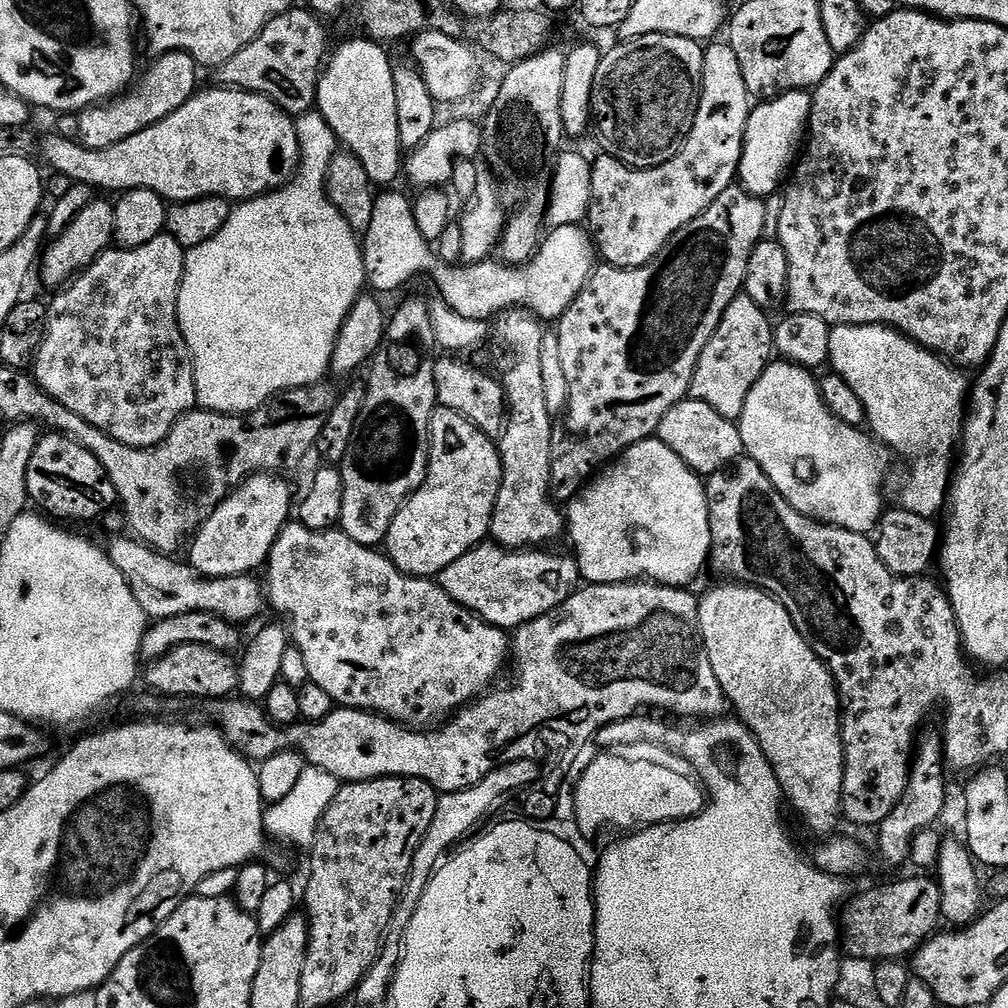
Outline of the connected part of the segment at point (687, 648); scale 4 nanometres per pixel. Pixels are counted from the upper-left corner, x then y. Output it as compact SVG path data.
M651 582L588 584L577 588L560 608L515 629L510 656L520 663L516 668L516 685L513 688L497 687L473 700L451 720L439 725L438 730L409 728L407 724L397 724L376 712L343 706L321 720L284 727L272 723L259 703L243 698L228 698L219 705L218 727L228 739L228 745L252 762L274 758L274 754L291 749L303 754L311 767L326 770L326 774L334 774L341 782L353 784L359 780L398 776L402 780L426 782L440 794L461 792L482 782L482 778L502 764L519 760L534 762L538 756L544 756L540 744L545 742L552 748L548 761L564 760L564 756L572 756L572 752L578 754L576 748L582 750L601 728L627 719L634 710L665 708L676 716L723 717L729 702L718 678L714 678L714 666L710 666L710 658L700 639L700 601L690 593L688 588L671 588Z

